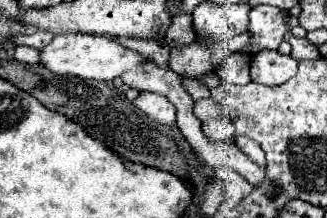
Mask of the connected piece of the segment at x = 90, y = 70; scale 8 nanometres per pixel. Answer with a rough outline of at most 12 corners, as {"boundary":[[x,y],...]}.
{"boundary":[[62,34],[42,48],[54,74],[112,82],[148,60],[106,36]]}

